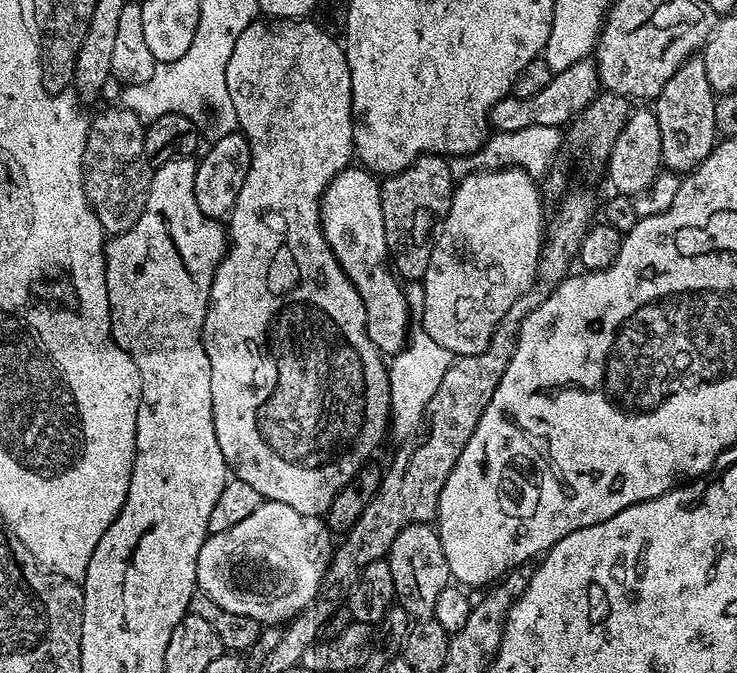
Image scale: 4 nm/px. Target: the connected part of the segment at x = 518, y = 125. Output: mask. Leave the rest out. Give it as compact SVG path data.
M595 59L579 60L574 66L553 74L550 82L538 94L525 100L513 94L503 96L494 107L490 124L497 132L524 131L532 126L560 128L575 120L576 116L601 95L600 70Z

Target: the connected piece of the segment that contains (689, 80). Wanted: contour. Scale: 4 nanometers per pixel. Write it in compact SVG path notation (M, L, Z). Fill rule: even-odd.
M693 58L678 66L671 78L655 97L654 111L658 118L658 130L662 130L663 167L677 174L687 174L712 153L718 143L714 122L716 96L706 78L703 59Z

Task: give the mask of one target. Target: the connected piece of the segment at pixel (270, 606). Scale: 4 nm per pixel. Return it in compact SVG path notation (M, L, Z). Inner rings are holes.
M264 500L250 518L230 526L230 530L222 530L222 534L211 534L205 540L202 550L198 550L196 586L207 599L218 602L222 610L230 610L230 614L254 618L261 626L284 626L316 596L333 551L333 533L328 531L321 517L298 514L298 510L282 506L282 502Z

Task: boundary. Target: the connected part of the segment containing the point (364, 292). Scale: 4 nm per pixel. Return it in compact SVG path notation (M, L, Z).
M363 166L343 168L324 189L324 195L320 201L320 219L324 226L324 237L332 248L334 258L338 258L342 270L350 278L350 282L362 298L364 309L368 315L368 337L370 342L385 357L392 358L404 348L408 339L410 305L406 302L401 281L390 263L388 247L386 246L386 226L382 222L380 186L381 181Z

